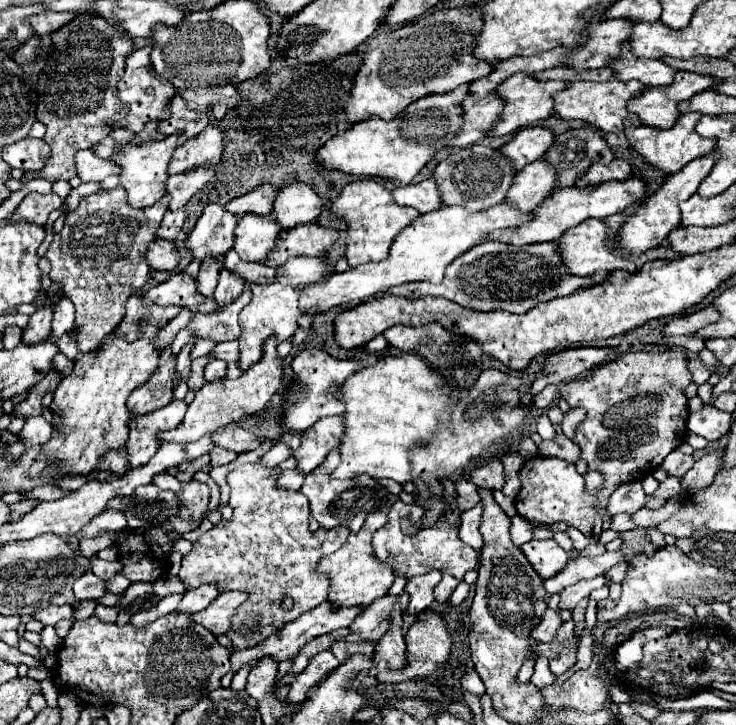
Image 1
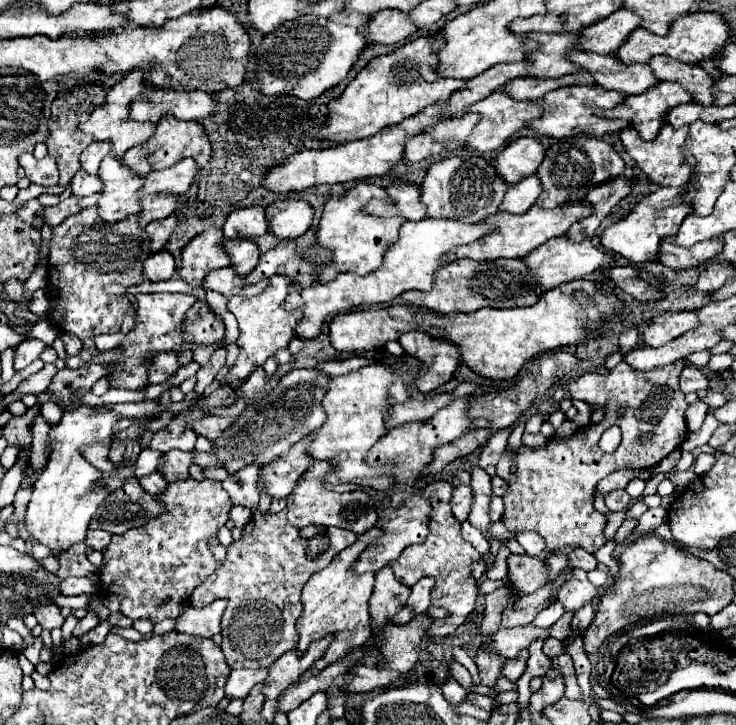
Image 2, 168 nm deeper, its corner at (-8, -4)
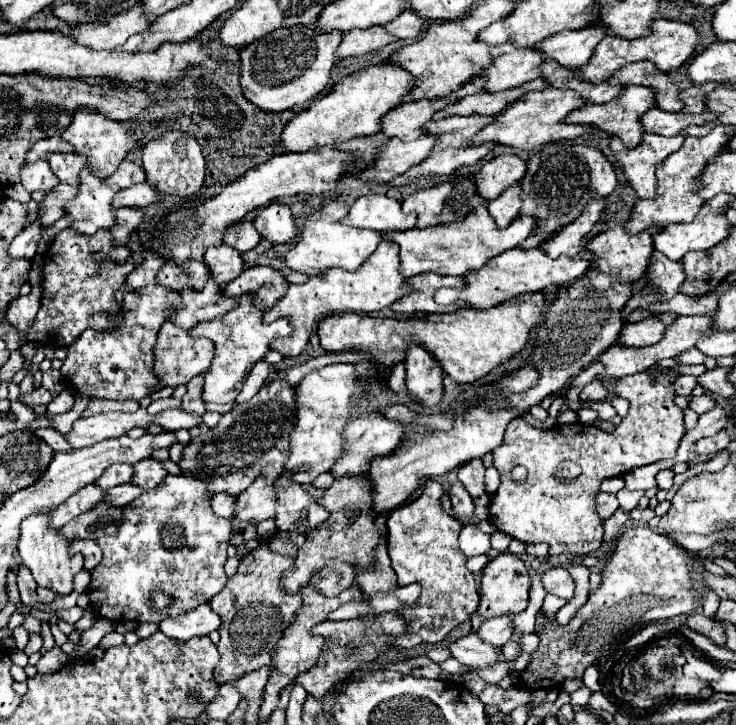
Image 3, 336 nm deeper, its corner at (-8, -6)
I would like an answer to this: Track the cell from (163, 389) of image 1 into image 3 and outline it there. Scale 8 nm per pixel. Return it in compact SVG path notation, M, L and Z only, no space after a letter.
M113 463L107 467L107 471L97 479L97 485L103 489L121 485L121 483L129 483L133 477L133 465L127 463Z

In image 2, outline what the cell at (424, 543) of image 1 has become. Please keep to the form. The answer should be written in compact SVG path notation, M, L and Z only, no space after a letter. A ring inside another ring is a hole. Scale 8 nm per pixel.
M434 481L424 489L424 493L429 494L432 505L432 511L429 513L429 535L421 545L407 547L399 555L399 559L391 563L391 567L395 577L403 581L403 585L415 585L421 577L435 579L435 587L431 589L431 615L435 625L431 625L425 633L427 637L443 637L443 635L453 635L455 629L475 609L477 581L471 575L471 563L477 561L481 555L477 555L477 551L463 541L461 525L451 513L449 502L453 491L452 485L445 481ZM439 609L447 609L447 611L437 613Z

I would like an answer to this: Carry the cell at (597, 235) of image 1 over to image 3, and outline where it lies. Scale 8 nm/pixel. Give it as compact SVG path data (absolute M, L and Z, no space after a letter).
M515 247L513 251L505 251L505 255L497 255L497 259L487 263L481 271L467 273L465 277L469 277L469 287L465 287L465 291L441 289L441 291L437 291L435 301L441 305L449 305L457 299L469 299L469 303L477 303L477 307L481 307L481 309L491 309L503 301L509 301L509 299L519 297L529 291L543 291L549 285L571 283L571 281L579 279L581 275L585 275L589 265L591 265L589 259L569 257L569 255L551 259L541 247L535 247L529 251Z

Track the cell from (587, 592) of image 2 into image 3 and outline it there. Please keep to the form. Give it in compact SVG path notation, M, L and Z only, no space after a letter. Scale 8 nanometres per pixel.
M563 567L547 569L545 575L543 575L543 585L545 585L547 593L553 593L553 595L565 599L565 601L573 599L575 581L573 581L571 573L567 569L563 569Z

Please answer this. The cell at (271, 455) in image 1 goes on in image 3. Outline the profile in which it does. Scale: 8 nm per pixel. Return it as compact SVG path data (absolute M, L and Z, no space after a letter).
M227 493L215 495L213 497L213 511L217 511L217 515L221 515L221 517L233 519L237 513L237 497L231 497Z

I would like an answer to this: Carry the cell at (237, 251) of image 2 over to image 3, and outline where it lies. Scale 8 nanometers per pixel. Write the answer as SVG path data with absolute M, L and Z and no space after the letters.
M221 245L221 247L207 249L207 253L205 253L203 259L209 265L211 275L217 281L217 285L223 285L223 287L229 281L237 279L243 273L243 269L245 269L245 263L241 259L241 253L237 253L229 245Z

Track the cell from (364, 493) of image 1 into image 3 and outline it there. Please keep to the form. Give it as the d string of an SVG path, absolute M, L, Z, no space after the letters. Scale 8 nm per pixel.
M289 481L287 485L279 485L279 507L275 515L277 529L307 533L307 527L315 529L327 517L329 511L321 507L299 483Z

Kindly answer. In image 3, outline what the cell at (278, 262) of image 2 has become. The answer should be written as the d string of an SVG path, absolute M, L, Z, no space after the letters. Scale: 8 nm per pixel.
M255 265L245 269L233 283L225 285L225 295L239 297L247 291L255 293L259 307L273 307L289 289L289 281L279 269L269 265Z

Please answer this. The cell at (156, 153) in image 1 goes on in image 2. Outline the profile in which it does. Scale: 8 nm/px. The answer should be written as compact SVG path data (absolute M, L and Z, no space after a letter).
M109 153L97 173L103 181L101 197L97 201L99 219L105 223L117 223L133 213L139 213L139 195L137 191L143 185L143 177L133 175L115 159L115 153Z

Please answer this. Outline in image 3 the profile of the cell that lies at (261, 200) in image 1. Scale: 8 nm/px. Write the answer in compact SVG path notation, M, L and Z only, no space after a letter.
M239 221L239 223L233 223L231 227L227 227L223 241L229 247L237 249L239 253L245 253L261 241L261 235L257 233L257 229L251 221Z

